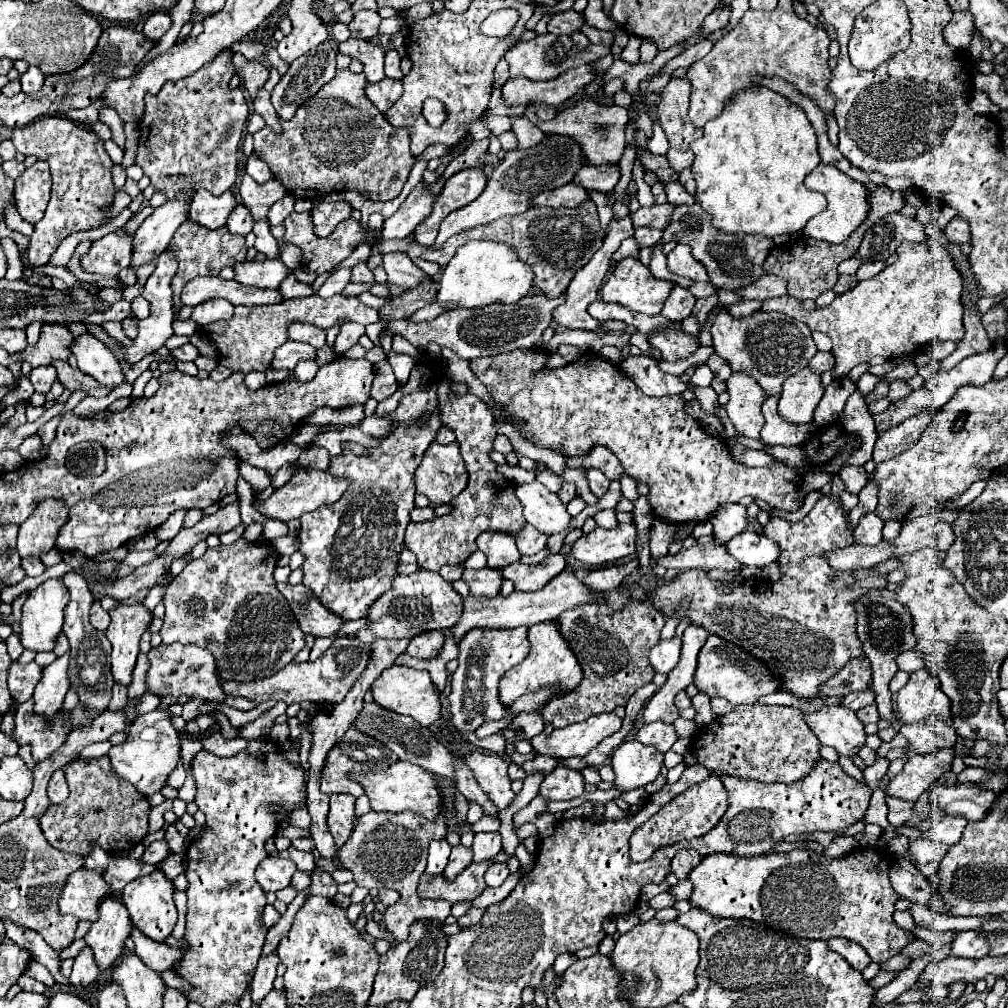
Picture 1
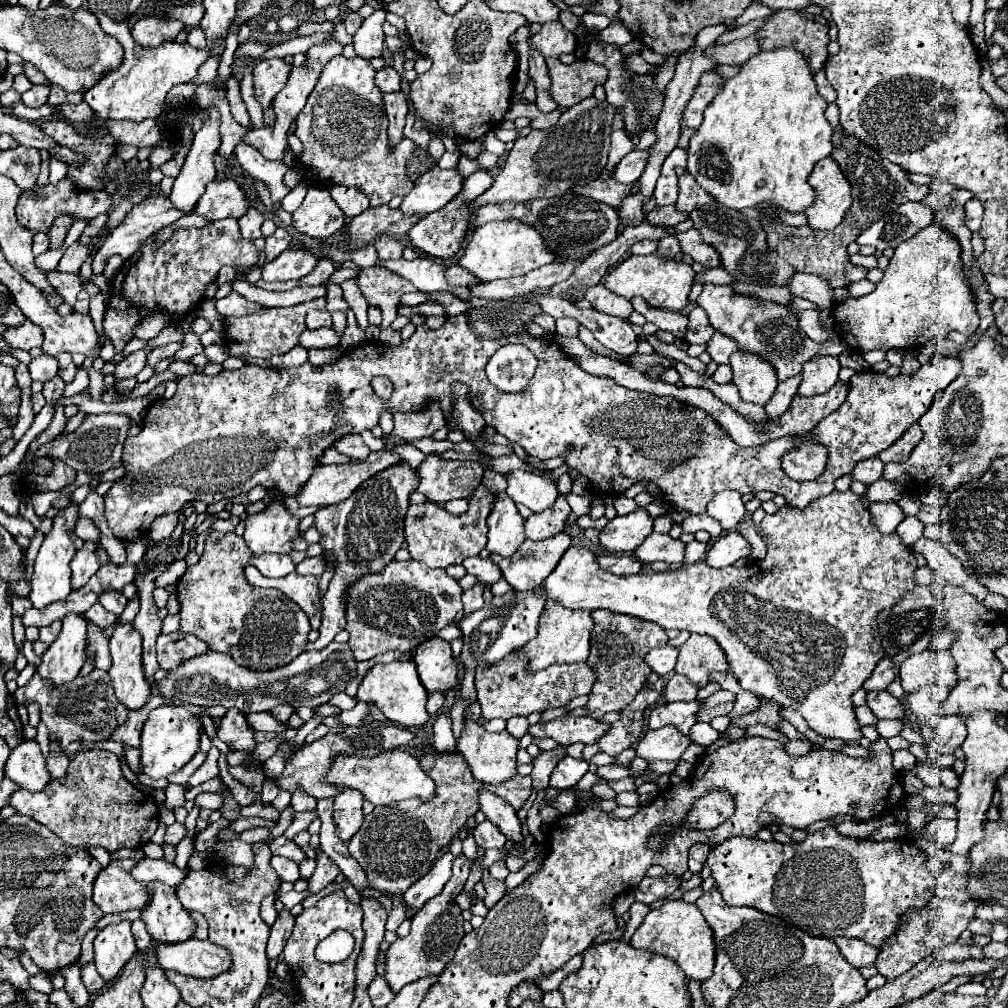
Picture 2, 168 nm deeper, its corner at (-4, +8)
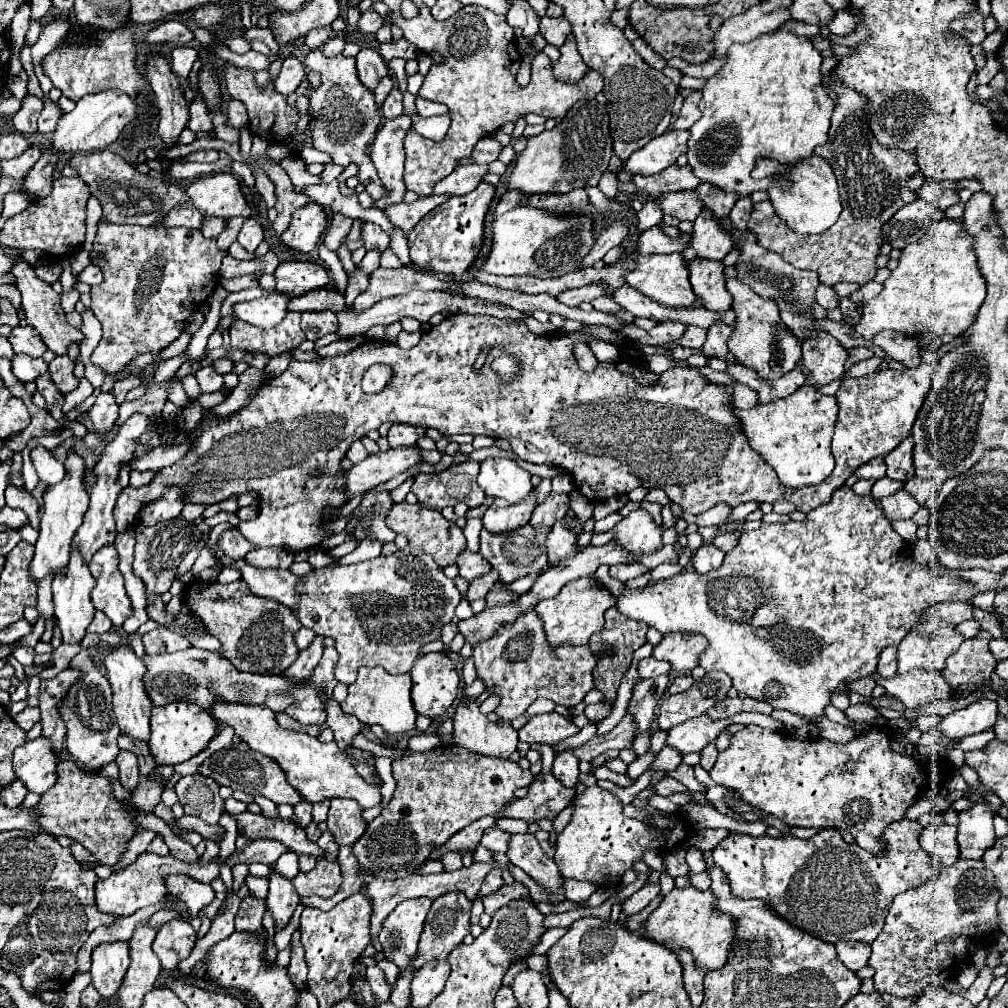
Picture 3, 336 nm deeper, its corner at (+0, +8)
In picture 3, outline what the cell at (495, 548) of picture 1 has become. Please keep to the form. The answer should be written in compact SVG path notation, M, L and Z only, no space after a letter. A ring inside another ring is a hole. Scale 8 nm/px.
M530 495L524 503L516 503L516 505L510 505L506 501L494 501L484 511L484 517L482 517L484 529L490 533L504 533L504 531L524 527L530 521L534 507L536 507L534 495Z

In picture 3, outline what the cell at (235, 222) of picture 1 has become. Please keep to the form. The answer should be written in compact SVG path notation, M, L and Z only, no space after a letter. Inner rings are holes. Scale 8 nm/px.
M248 217L248 219L244 221L240 233L238 233L238 243L240 243L248 253L254 253L262 239L264 239L264 229L256 223L254 217Z

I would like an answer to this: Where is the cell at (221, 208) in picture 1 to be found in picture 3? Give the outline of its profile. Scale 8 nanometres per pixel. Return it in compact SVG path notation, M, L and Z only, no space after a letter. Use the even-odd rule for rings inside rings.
M216 173L196 179L186 189L192 205L204 215L216 217L248 217L250 207L240 191L240 185L232 173Z

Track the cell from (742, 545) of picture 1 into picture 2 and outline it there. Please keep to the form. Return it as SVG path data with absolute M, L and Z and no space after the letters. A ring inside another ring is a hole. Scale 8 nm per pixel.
M728 531L718 537L718 541L712 541L706 553L706 565L712 565L714 569L722 569L728 565L734 565L738 559L750 555L748 541L738 531Z

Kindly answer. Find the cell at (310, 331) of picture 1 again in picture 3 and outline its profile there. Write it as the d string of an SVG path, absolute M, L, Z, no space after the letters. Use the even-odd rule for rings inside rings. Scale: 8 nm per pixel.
M312 311L302 313L302 331L310 341L316 341L322 335L334 333L336 329L338 329L338 321L334 313L312 313Z

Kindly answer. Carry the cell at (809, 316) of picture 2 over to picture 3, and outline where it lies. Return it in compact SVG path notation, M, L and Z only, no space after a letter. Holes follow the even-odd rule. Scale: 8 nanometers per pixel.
M726 279L726 289L734 297L732 309L736 311L736 327L728 341L730 353L738 359L740 365L756 371L762 381L772 383L792 371L800 361L800 345L796 337L790 333L776 331L776 323L780 323L780 309L774 301L762 299L756 295L748 285L740 283L738 279Z

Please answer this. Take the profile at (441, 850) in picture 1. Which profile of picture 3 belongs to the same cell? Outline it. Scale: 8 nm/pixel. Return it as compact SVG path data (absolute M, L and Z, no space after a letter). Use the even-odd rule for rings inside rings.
M428 897L402 901L384 921L378 935L384 957L392 959L400 969L408 965L410 957L416 955L422 925L432 901Z

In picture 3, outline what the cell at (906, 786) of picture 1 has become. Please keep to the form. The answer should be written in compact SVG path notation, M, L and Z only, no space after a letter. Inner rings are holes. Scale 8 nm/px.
M980 699L960 711L954 711L946 717L942 717L942 723L938 725L942 735L948 739L962 739L974 733L982 733L996 723L996 701Z

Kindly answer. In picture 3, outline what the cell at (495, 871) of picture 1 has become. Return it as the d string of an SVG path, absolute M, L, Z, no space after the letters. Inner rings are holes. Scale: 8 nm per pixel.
M492 869L492 873L488 873L488 877L484 879L484 885L480 887L480 897L488 895L488 893L494 893L502 883L504 883L504 881L502 881L500 871L498 871L498 869Z

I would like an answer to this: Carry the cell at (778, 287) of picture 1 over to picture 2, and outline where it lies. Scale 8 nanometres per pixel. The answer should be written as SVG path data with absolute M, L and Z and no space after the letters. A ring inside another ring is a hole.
M796 273L792 277L792 281L788 283L788 289L796 297L814 301L816 305L820 305L820 309L830 309L834 305L834 289L830 287L828 281L824 281L816 275Z

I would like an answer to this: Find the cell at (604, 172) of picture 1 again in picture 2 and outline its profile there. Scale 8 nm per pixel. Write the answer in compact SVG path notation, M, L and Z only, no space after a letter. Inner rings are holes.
M648 149L646 151L630 151L626 157L622 157L622 161L616 167L612 177L616 177L616 181L624 181L624 183L638 181L648 163L648 157L650 157Z

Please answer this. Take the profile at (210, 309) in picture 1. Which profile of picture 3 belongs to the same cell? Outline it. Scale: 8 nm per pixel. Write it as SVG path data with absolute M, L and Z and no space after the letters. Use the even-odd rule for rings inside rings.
M282 293L282 295L256 299L256 301L236 303L236 305L232 305L232 309L234 309L236 317L242 321L248 321L256 327L274 327L288 313L286 303L288 303L288 295Z

